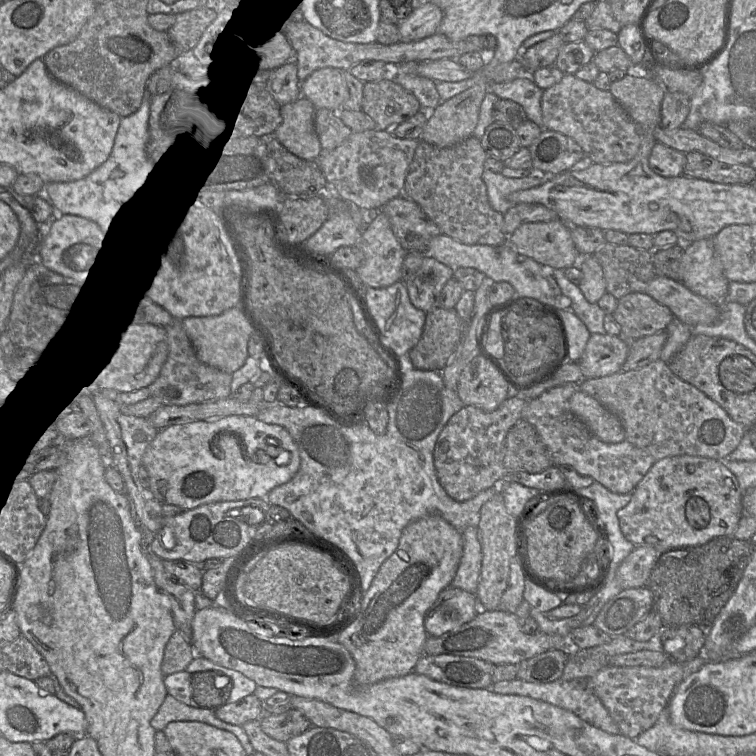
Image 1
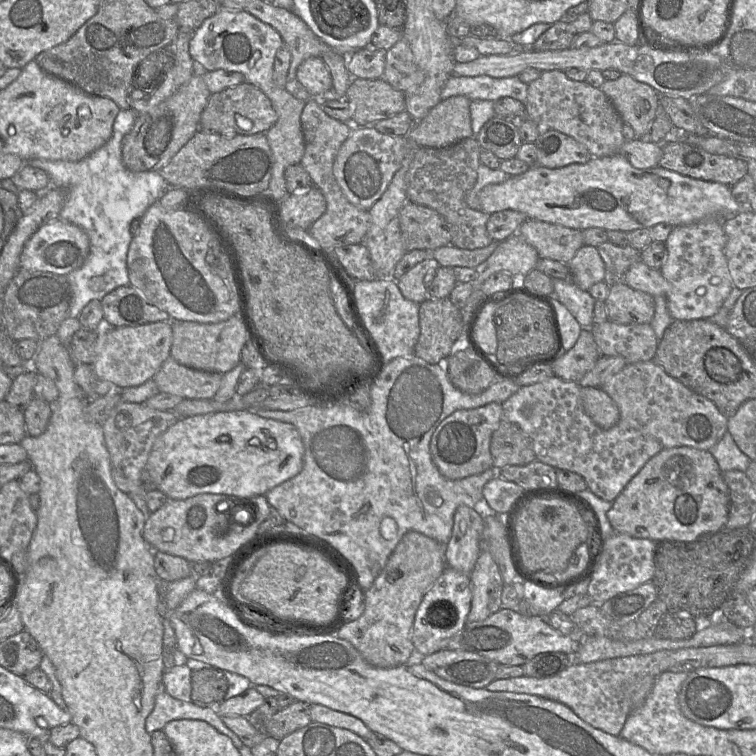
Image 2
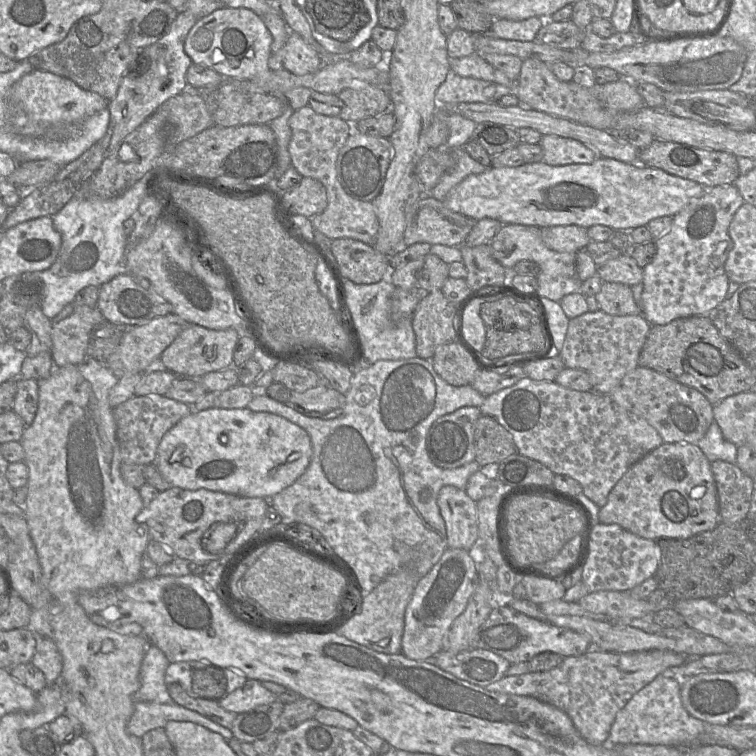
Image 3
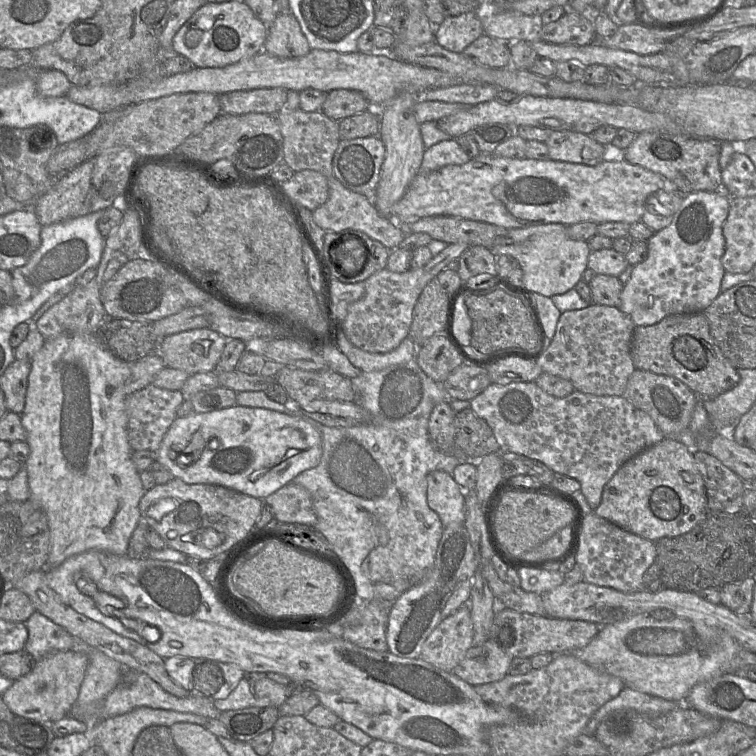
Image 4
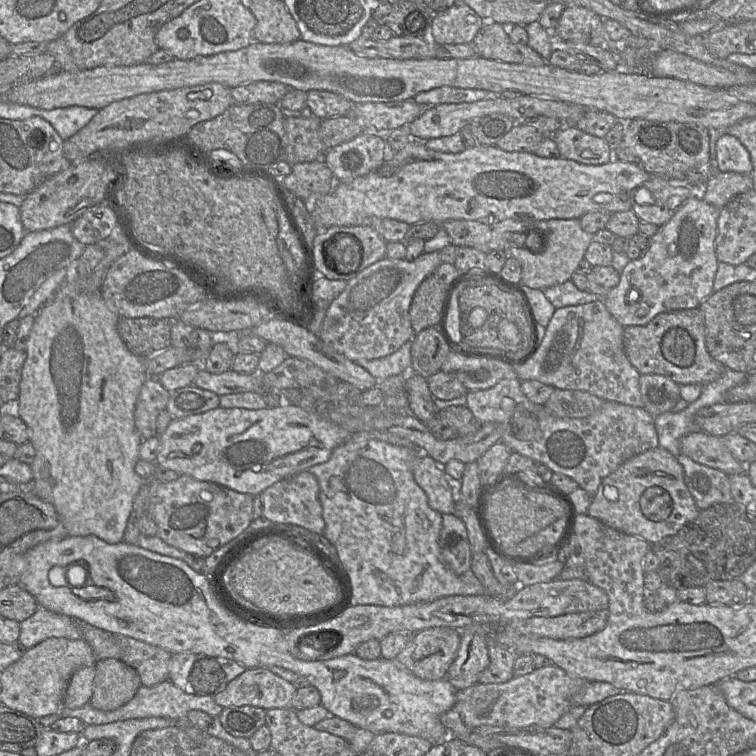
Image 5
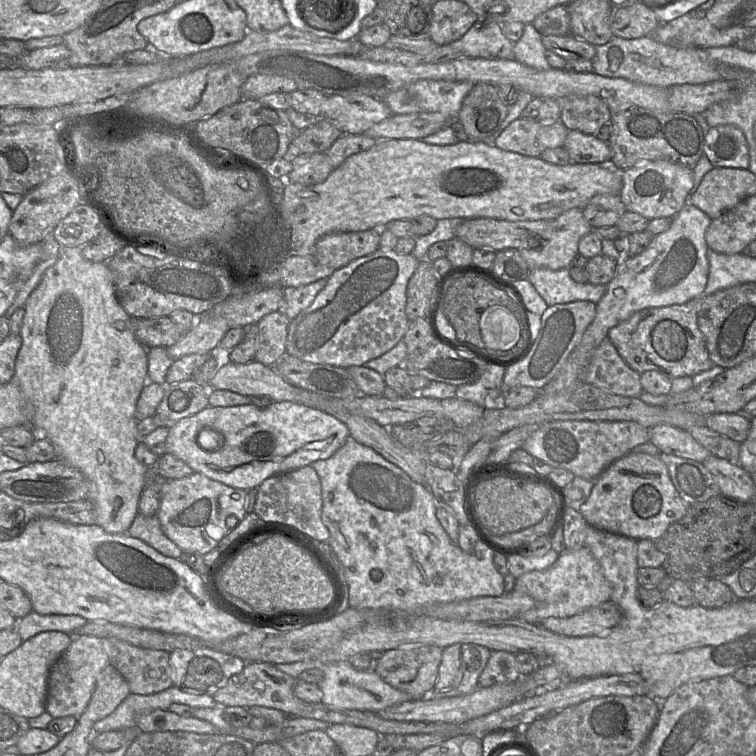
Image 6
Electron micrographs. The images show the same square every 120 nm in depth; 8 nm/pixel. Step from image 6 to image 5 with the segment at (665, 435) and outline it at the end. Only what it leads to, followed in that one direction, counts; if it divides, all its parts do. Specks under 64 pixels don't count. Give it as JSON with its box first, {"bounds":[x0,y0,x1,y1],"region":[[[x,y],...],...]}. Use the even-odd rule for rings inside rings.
{"bounds":[680,431,746,475],"region":[[[696,431],[680,439],[681,454],[693,461],[721,470],[727,475],[746,472],[746,465],[736,460],[721,437]]]}

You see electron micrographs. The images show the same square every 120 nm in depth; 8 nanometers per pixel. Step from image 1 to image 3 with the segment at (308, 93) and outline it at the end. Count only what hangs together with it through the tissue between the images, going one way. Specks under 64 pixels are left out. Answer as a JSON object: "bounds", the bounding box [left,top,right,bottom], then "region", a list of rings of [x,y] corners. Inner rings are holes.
{"bounds":[271,32,323,76],"region":[[[289,32],[284,47],[274,56],[271,54],[271,71],[284,68],[292,74],[301,76],[318,71],[323,58],[296,32]]]}

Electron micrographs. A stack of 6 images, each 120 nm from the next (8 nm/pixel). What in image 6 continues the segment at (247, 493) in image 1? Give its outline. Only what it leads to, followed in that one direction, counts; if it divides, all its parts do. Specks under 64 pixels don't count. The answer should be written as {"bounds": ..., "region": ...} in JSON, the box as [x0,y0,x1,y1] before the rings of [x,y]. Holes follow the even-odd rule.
{"bounds":[166,401,350,490],"region":[[[289,401],[273,402],[266,408],[252,404],[231,407],[210,407],[197,414],[182,418],[169,428],[166,440],[166,453],[173,454],[189,465],[194,472],[218,481],[232,488],[250,490],[274,475],[286,473],[309,466],[315,461],[330,458],[350,438],[348,427],[335,417],[311,407]],[[204,429],[211,429],[221,434],[224,443],[215,451],[207,451],[197,442],[198,434]]]}

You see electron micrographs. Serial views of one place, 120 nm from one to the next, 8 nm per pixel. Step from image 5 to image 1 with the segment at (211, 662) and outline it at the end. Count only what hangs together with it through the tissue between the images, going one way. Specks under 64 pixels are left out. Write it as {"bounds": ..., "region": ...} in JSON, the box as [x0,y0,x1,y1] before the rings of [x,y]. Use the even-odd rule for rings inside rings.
{"bounds":[191,670,232,708],"region":[[[210,670],[191,674],[191,698],[198,708],[224,706],[232,688],[232,680],[222,672]]]}

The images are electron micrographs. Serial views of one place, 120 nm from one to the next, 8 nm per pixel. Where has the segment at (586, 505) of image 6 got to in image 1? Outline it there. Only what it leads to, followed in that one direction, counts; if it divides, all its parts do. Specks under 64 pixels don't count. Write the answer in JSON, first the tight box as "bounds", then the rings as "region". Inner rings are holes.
{"bounds":[617,455,742,554],"region":[[[691,455],[662,458],[656,460],[635,486],[628,504],[617,511],[619,527],[623,536],[635,546],[649,545],[660,554],[672,549],[701,546],[716,537],[732,536],[741,516],[742,492],[723,460]]]}

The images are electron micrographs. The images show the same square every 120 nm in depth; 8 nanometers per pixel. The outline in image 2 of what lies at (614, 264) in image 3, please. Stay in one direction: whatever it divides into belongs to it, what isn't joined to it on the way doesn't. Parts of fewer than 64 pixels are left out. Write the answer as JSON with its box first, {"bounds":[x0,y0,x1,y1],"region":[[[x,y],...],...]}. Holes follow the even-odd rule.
{"bounds":[624,260,668,296],"region":[[[642,260],[634,263],[627,271],[624,284],[651,296],[666,296],[668,281],[659,270],[648,267]]]}

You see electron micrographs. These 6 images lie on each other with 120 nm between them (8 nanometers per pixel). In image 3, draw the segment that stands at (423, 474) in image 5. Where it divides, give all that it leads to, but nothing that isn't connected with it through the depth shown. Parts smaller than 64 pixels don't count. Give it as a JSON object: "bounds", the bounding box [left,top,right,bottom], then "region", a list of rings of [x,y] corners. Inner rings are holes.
{"bounds":[437,485,479,550],"region":[[[453,485],[441,488],[437,504],[445,521],[448,547],[475,550],[479,529],[477,502]]]}

